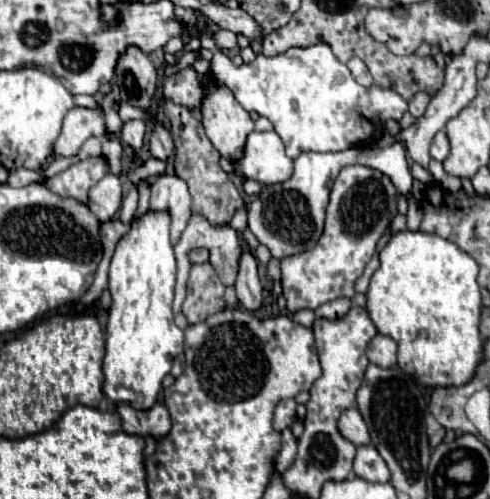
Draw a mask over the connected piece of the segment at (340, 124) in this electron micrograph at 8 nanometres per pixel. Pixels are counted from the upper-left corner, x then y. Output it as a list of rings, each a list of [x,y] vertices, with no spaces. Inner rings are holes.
[[[328,45],[288,49],[276,57],[260,53],[252,63],[240,67],[222,51],[216,51],[208,65],[208,81],[214,87],[228,87],[246,111],[268,117],[292,159],[300,151],[344,151],[354,143],[356,147],[368,145],[368,139],[386,119],[398,121],[408,111],[408,103],[390,89],[360,87]]]

